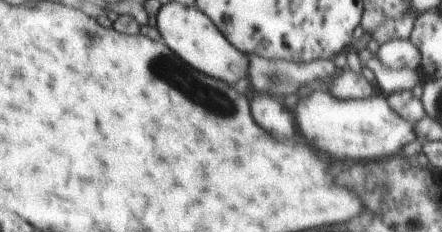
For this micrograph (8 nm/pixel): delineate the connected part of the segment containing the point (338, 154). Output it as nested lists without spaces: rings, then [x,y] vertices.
[[[320,90],[310,92],[301,96],[298,100],[300,106],[296,108],[296,120],[304,132],[304,136],[308,138],[308,142],[312,146],[316,146],[318,150],[322,148],[322,152],[326,152],[328,156],[332,156],[334,160],[378,160],[378,158],[390,158],[392,155],[400,154],[400,148],[412,140],[416,140],[415,125],[410,124],[407,120],[402,120],[394,110],[390,110],[386,97],[375,96],[374,94],[362,99],[338,100],[334,96],[330,96],[330,92],[322,92]]]

